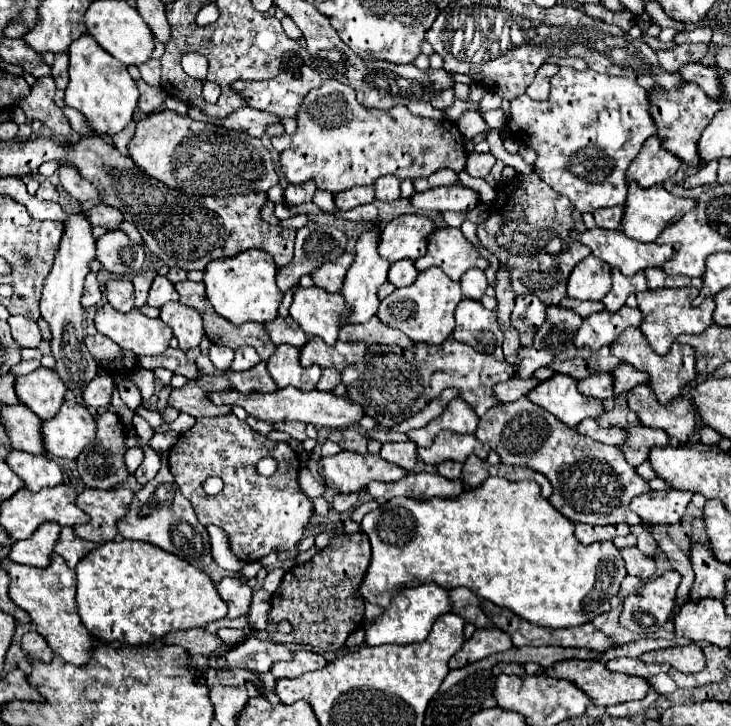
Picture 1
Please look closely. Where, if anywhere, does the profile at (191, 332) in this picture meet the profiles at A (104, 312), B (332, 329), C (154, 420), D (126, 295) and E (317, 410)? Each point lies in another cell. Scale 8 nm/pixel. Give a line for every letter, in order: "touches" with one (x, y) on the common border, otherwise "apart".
A: touches (167, 325)
B: apart
C: apart
D: apart
E: apart

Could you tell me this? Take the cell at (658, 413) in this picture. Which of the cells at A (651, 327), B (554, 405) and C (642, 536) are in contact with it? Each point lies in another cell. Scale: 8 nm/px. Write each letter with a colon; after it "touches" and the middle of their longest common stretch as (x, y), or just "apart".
A: apart
B: apart
C: apart

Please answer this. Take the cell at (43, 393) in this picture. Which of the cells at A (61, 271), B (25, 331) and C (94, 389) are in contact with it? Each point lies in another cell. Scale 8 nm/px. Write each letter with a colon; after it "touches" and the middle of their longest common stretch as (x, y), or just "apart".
A: touches (60, 378)
B: apart
C: apart

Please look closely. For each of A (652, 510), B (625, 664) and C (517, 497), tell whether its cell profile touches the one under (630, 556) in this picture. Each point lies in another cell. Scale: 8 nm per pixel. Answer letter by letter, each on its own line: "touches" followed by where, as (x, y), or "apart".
A: apart
B: apart
C: touches (624, 562)

